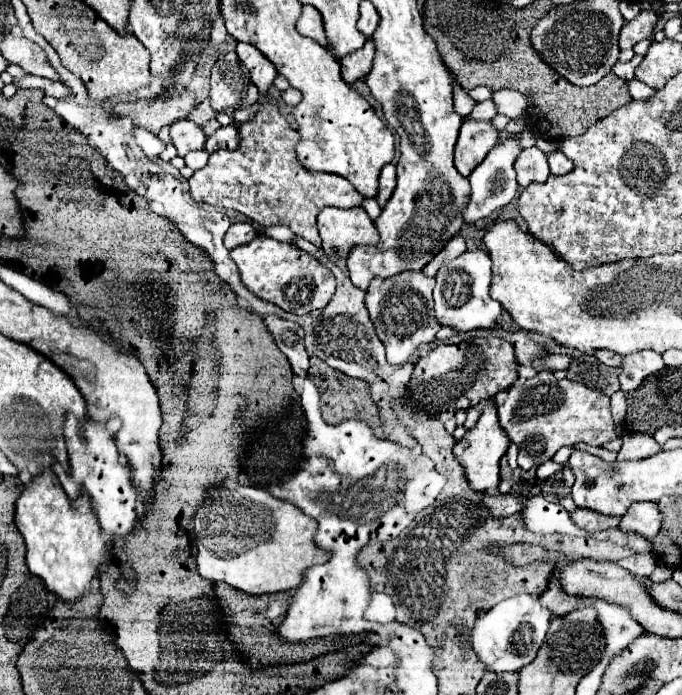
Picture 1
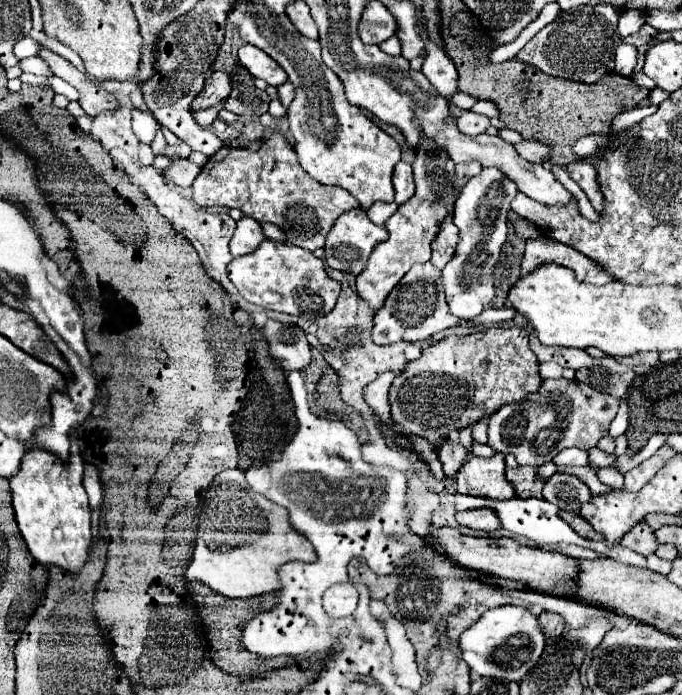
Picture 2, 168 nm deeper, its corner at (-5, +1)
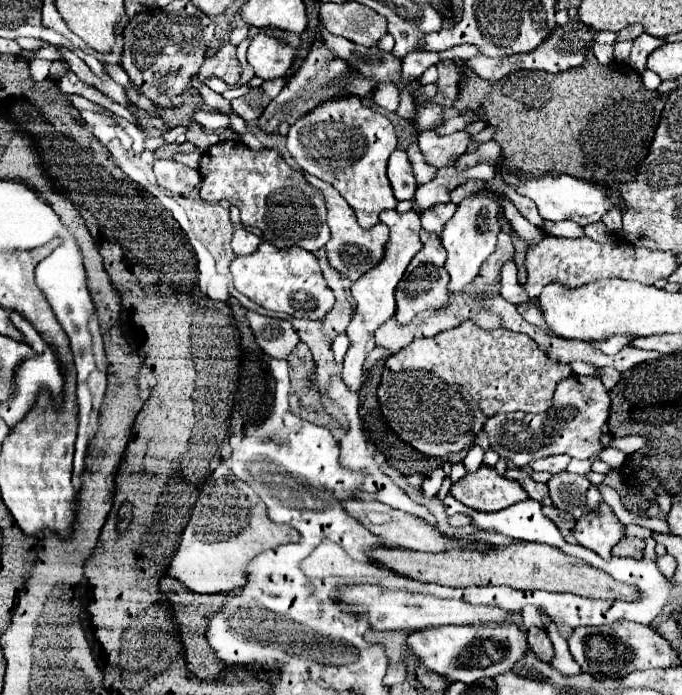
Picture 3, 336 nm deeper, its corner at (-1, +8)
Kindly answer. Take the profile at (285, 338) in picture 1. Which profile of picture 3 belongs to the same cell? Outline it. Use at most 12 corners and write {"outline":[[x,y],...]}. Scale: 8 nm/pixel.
{"outline":[[247,312],[259,348],[287,358],[299,336],[289,320]]}

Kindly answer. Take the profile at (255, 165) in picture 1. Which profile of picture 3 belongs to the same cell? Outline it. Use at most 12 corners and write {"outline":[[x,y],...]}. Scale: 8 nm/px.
{"outline":[[219,142],[201,198],[227,198],[277,248],[331,234],[323,196],[275,150]]}

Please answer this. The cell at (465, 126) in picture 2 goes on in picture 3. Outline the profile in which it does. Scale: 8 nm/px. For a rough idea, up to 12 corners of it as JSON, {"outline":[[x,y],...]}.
{"outline":[[421,132],[421,154],[427,164],[453,166],[467,152],[469,134],[451,136]]}

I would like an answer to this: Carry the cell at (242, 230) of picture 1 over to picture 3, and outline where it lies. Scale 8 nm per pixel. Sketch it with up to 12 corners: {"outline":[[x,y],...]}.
{"outline":[[231,206],[235,224],[233,252],[247,256],[255,252],[261,238],[243,230],[239,210]]}

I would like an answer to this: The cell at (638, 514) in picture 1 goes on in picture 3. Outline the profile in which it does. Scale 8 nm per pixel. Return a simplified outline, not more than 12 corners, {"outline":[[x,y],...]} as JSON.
{"outline":[[623,538],[611,556],[643,558],[645,542],[641,538]]}

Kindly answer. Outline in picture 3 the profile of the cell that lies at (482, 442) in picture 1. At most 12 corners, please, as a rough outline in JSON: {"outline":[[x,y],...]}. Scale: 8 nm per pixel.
{"outline":[[481,466],[449,492],[479,512],[527,500],[513,480]]}

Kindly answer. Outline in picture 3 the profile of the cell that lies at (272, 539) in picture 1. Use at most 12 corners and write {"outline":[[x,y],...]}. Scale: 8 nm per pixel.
{"outline":[[219,464],[167,576],[199,594],[245,586],[259,550],[297,540]]}

